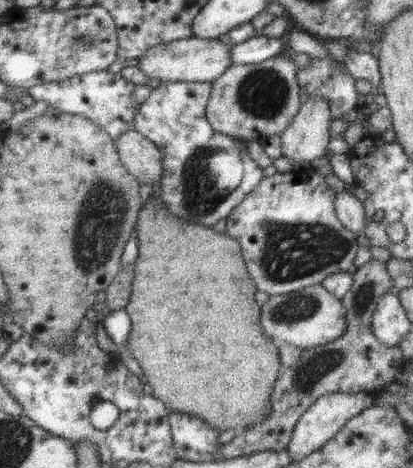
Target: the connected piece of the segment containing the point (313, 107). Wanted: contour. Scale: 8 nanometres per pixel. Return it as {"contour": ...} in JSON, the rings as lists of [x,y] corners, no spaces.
{"contour":[[[311,96],[301,103],[280,136],[280,153],[289,160],[310,162],[327,153],[332,115],[327,101]]]}

